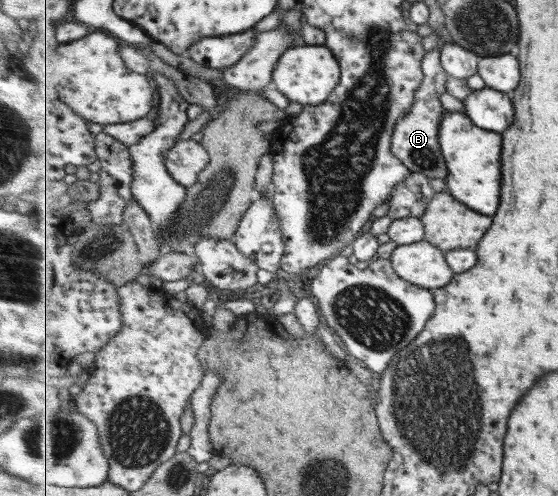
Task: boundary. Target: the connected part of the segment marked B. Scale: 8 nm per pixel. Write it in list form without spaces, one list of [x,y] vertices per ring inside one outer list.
[[[438,37],[438,46],[423,57],[422,67],[425,72],[424,81],[415,94],[415,106],[407,114],[407,117],[401,118],[398,125],[395,126],[394,137],[392,138],[392,150],[395,157],[405,164],[412,172],[425,174],[428,178],[447,178],[449,170],[446,159],[439,143],[439,132],[443,118],[447,111],[443,109],[443,104],[439,101],[439,96],[447,92],[448,72],[442,65],[442,47],[446,44],[443,37]]]

